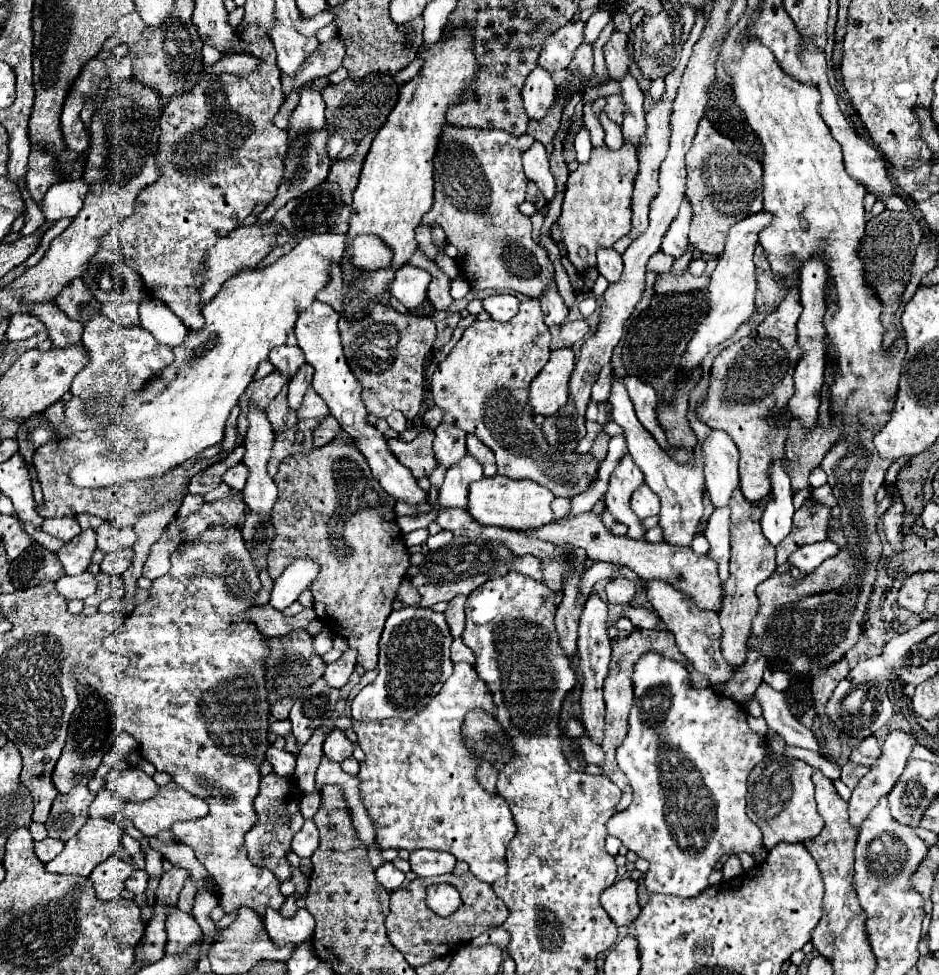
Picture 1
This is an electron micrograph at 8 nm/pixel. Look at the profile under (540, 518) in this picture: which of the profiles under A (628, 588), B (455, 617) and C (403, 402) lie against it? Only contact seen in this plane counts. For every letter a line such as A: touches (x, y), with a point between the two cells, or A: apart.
A: apart
B: apart
C: apart

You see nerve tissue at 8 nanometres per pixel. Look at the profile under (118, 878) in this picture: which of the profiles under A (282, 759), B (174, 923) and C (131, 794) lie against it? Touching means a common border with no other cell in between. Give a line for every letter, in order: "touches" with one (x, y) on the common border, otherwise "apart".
A: apart
B: apart
C: apart

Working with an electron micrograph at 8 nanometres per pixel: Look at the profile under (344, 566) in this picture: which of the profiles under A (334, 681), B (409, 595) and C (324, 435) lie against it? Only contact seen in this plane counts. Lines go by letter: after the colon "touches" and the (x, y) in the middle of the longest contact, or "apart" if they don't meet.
A: touches (356, 653)
B: touches (398, 588)
C: touches (335, 439)

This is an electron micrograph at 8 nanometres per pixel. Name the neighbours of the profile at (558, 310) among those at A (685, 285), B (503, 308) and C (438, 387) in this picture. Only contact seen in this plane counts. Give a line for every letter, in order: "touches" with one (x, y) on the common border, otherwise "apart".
A: apart
B: apart
C: touches (542, 313)

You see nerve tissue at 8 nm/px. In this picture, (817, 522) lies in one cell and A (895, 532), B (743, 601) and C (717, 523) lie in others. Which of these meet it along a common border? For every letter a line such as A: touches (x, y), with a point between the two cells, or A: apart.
A: apart
B: touches (775, 556)
C: apart

